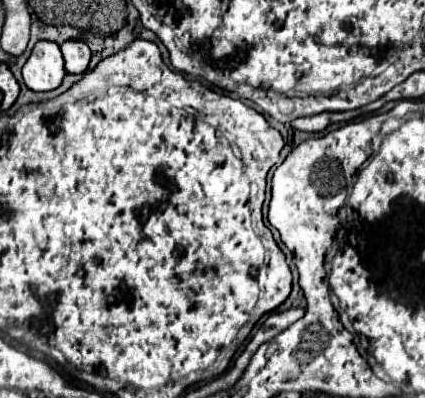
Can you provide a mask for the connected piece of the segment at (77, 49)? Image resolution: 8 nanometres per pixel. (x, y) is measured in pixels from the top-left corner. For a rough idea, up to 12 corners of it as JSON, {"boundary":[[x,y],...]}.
{"boundary":[[65,40],[61,52],[67,72],[83,74],[91,60],[85,40]]}

